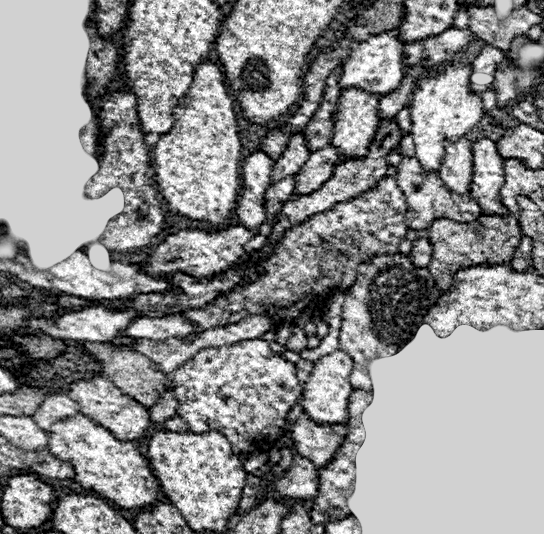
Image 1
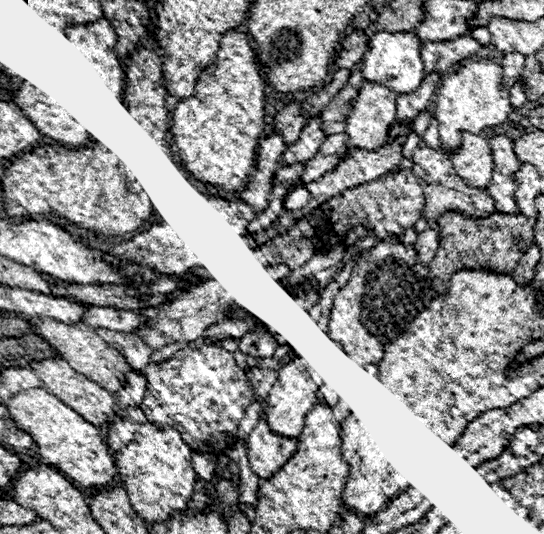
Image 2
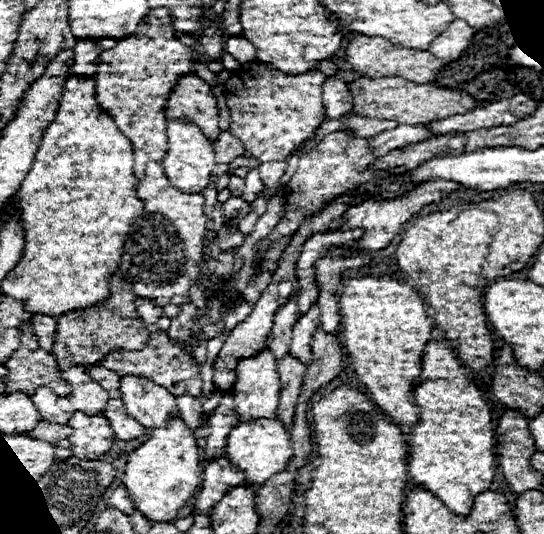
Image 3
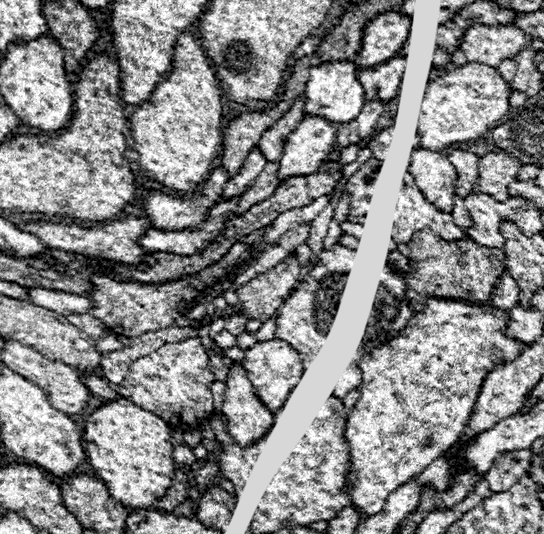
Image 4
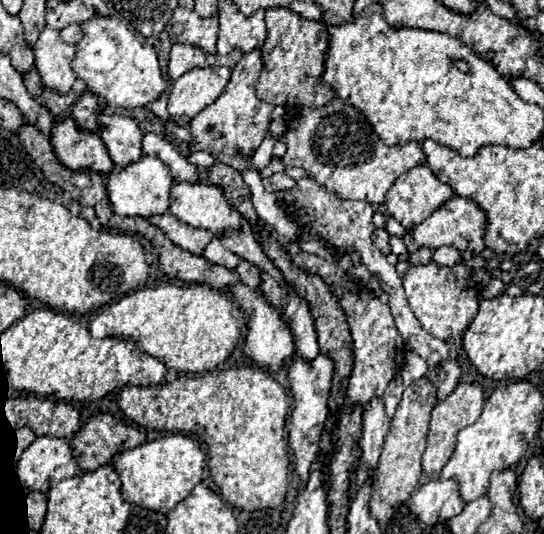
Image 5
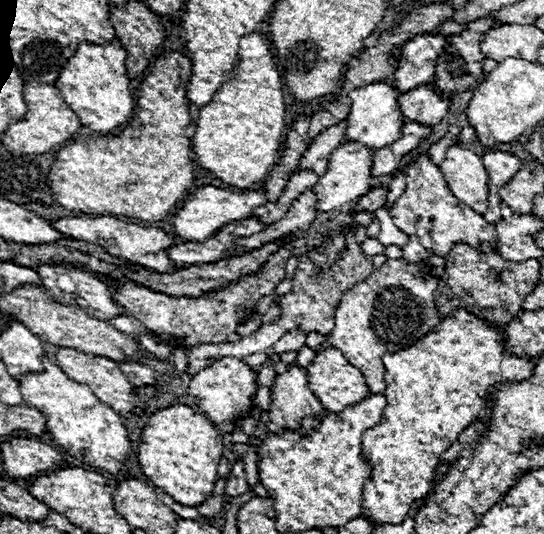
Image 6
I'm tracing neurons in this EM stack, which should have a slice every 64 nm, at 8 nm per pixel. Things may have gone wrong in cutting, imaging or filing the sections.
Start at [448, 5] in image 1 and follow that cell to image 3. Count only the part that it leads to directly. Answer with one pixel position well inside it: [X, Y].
[234, 519]

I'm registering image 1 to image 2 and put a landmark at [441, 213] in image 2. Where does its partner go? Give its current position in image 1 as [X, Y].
[428, 219]

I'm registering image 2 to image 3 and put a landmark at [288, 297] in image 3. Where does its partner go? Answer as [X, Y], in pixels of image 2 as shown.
[296, 190]

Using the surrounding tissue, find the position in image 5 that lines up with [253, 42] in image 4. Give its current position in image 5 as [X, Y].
[94, 265]

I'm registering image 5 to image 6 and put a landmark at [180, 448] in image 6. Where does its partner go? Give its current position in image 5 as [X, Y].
[504, 338]

